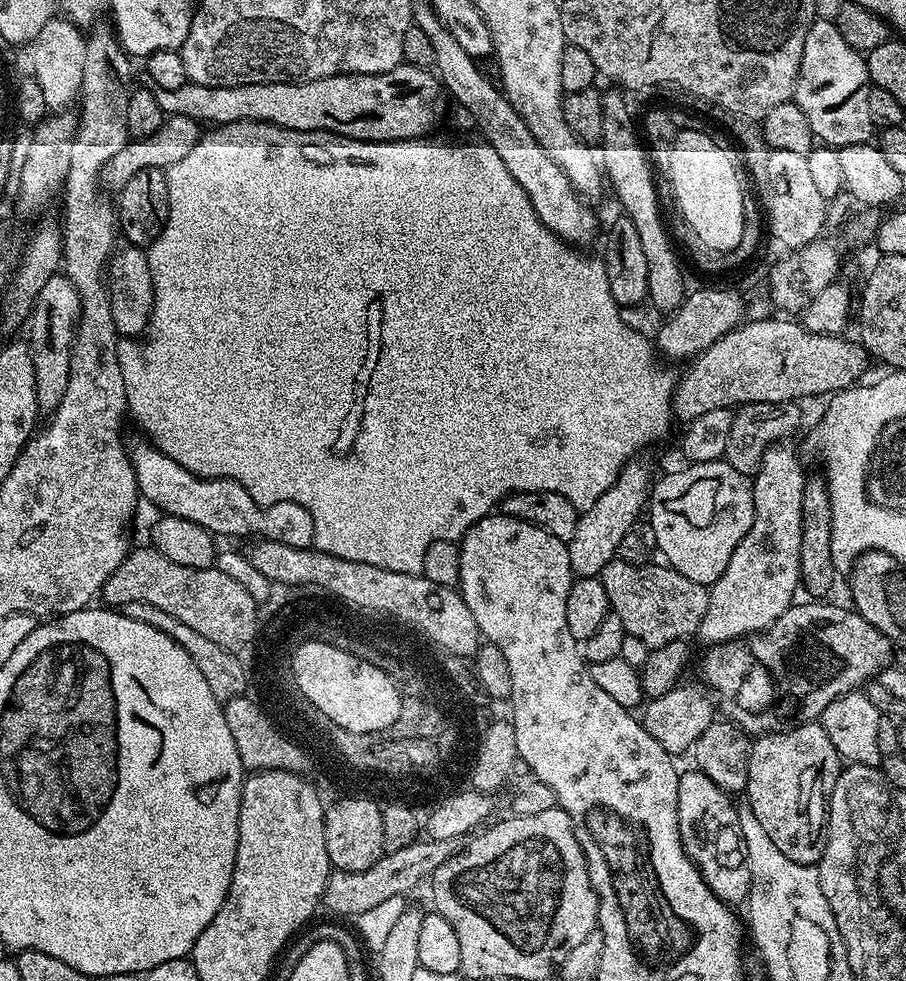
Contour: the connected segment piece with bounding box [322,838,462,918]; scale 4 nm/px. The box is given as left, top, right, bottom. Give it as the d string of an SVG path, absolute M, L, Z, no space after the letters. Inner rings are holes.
M425 838L416 840L410 846L402 846L397 852L385 852L374 866L370 866L365 872L341 872L333 871L329 875L324 887L323 907L333 912L333 917L349 916L355 918L366 914L373 906L379 906L381 902L387 902L395 896L407 897L411 888L416 888L420 883L427 881L438 866L442 866L451 856L455 856L462 847L460 840L434 840Z

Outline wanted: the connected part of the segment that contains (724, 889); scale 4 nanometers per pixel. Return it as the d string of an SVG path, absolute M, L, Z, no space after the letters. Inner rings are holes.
M681 771L678 782L680 841L715 896L725 902L743 901L750 892L750 868L746 863L744 835L740 829L737 805L732 805L733 797L718 787L704 772L691 771Z

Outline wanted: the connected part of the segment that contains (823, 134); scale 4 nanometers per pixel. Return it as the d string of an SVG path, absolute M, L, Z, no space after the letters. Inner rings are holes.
M813 20L806 34L806 46L802 46L802 62L796 79L794 102L800 107L802 114L806 114L806 122L810 122L813 137L821 145L838 149L851 144L867 144L873 139L874 125L870 122L869 87L867 59L853 50L842 38L842 34L838 34L838 28L833 21Z

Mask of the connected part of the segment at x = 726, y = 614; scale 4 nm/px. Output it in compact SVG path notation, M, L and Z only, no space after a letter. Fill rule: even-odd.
M773 446L768 449L768 453L764 455L764 460L760 463L760 471L756 473L754 479L751 481L752 486L752 497L754 498L754 522L750 526L750 530L746 534L746 538L742 538L742 542L738 542L738 546L734 550L734 554L730 554L730 562L726 566L726 570L721 574L721 576L713 582L710 586L710 591L708 593L708 609L706 610L706 618L702 618L702 622L700 623L700 630L698 633L699 639L705 640L705 645L711 646L714 644L727 644L730 640L739 640L741 638L747 637L749 634L759 634L764 631L764 629L770 627L774 621L776 621L786 609L792 607L794 603L794 597L792 595L795 594L796 588L798 592L798 585L800 584L800 551L802 550L802 494L804 493L804 483L806 481L806 473L804 474L804 468L800 465L800 460L795 456L794 453L791 452L790 449L784 448L788 446Z

